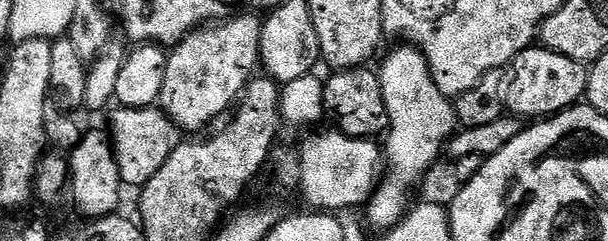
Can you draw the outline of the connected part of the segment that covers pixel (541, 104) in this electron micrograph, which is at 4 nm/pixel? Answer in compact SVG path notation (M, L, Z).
M542 45L526 47L514 61L509 64L509 74L505 79L505 107L512 116L524 121L539 121L544 117L558 115L569 107L574 107L586 96L588 68L573 57L565 57L560 51L550 51Z

